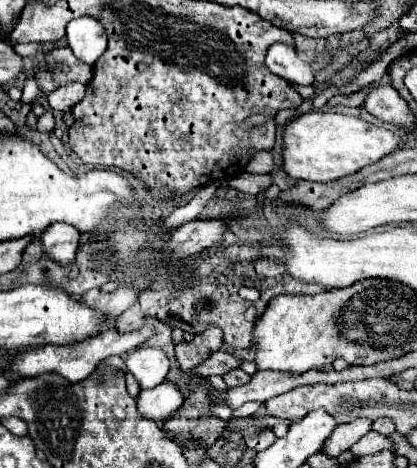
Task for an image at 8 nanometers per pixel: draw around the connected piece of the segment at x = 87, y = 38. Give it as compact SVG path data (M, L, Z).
M77 18L67 26L67 38L69 38L69 48L73 54L85 62L85 64L95 64L95 60L105 52L107 48L107 34L103 24L97 18Z

